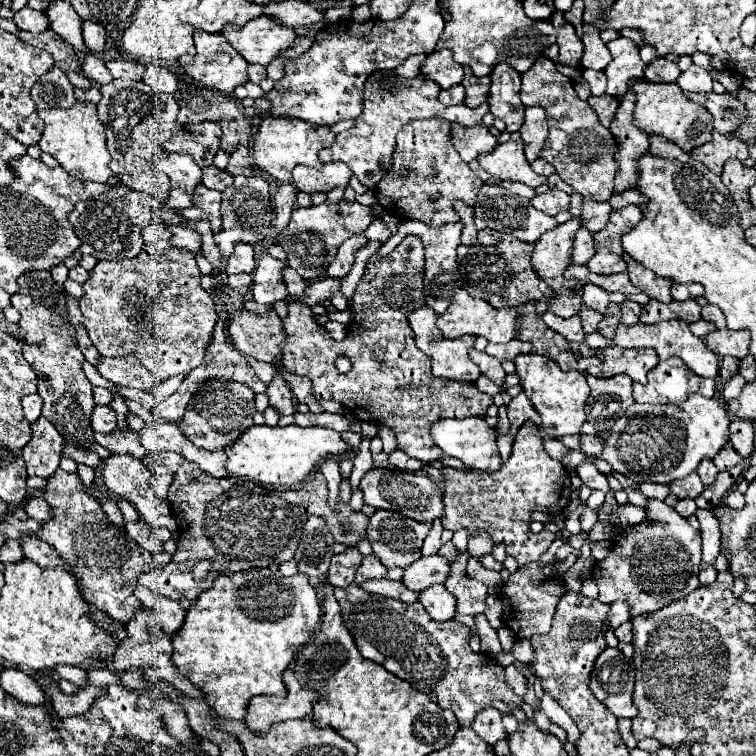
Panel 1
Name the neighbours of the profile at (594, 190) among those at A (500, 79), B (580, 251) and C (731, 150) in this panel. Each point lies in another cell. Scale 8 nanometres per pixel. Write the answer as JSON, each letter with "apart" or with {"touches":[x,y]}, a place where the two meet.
{"A":{"touches":[520,91]},"B":"apart","C":"apart"}

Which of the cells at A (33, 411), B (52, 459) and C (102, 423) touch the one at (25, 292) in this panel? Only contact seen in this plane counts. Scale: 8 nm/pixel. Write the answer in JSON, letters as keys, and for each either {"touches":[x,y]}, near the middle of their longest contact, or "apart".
{"A":{"touches":[42,402]},"B":{"touches":[54,426]},"C":{"touches":[90,419]}}

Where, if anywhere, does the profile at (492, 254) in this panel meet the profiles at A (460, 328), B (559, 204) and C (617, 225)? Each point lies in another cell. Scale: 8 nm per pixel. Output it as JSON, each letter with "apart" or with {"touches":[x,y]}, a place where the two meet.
{"A":{"touches":[486,301]},"B":"apart","C":"apart"}

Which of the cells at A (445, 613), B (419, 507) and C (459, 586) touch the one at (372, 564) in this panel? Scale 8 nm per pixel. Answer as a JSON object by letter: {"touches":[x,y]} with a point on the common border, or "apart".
{"A":"apart","B":"apart","C":"apart"}

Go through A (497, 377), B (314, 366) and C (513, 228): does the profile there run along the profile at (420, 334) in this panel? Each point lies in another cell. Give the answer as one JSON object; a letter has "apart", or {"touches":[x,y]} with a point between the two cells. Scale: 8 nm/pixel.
{"A":{"touches":[473,361]},"B":{"touches":[428,355]},"C":"apart"}

